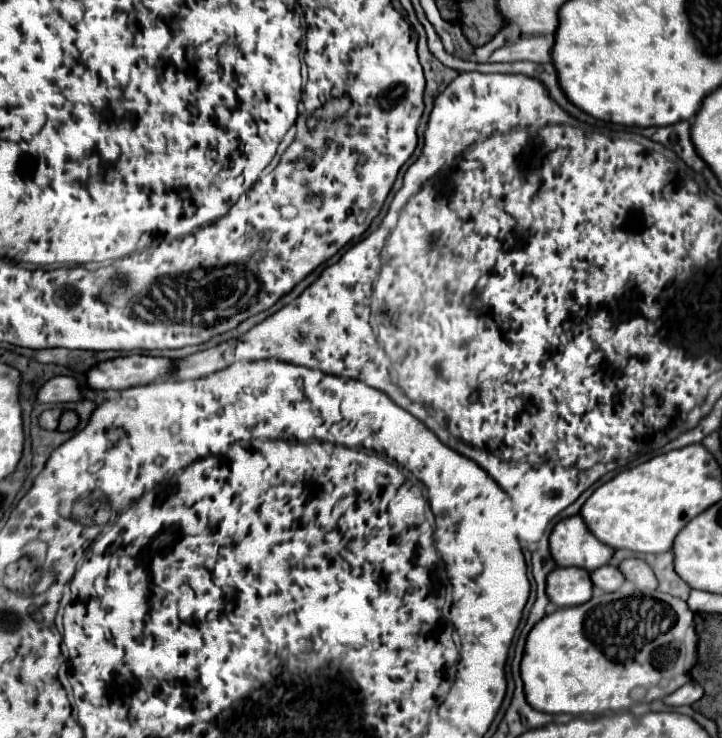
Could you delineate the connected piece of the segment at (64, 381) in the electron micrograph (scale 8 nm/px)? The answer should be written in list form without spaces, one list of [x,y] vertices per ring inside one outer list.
[[[54,376],[48,382],[44,382],[36,392],[38,402],[46,404],[58,404],[58,402],[72,402],[80,400],[78,382],[70,376]]]

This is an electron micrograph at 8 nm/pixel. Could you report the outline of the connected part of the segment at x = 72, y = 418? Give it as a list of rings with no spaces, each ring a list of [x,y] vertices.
[[[64,410],[62,416],[60,416],[58,430],[60,430],[60,432],[68,432],[68,430],[72,430],[76,424],[78,424],[78,416],[76,416],[76,412],[72,412],[72,410]]]

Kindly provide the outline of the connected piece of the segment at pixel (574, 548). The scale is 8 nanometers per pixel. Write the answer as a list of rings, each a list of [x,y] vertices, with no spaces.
[[[570,516],[560,520],[550,538],[550,554],[556,566],[576,566],[588,572],[608,564],[610,556],[614,554],[612,548],[598,542],[590,530],[586,528],[582,516]]]

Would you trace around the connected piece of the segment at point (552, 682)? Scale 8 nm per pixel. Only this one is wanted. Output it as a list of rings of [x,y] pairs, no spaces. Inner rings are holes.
[[[638,590],[596,594],[580,606],[560,608],[546,614],[526,636],[520,660],[520,678],[524,682],[528,704],[534,704],[534,708],[548,714],[600,714],[606,710],[628,710],[634,704],[668,696],[682,684],[690,682],[690,668],[696,662],[698,642],[692,618],[694,614],[684,600],[662,592],[642,594]]]

